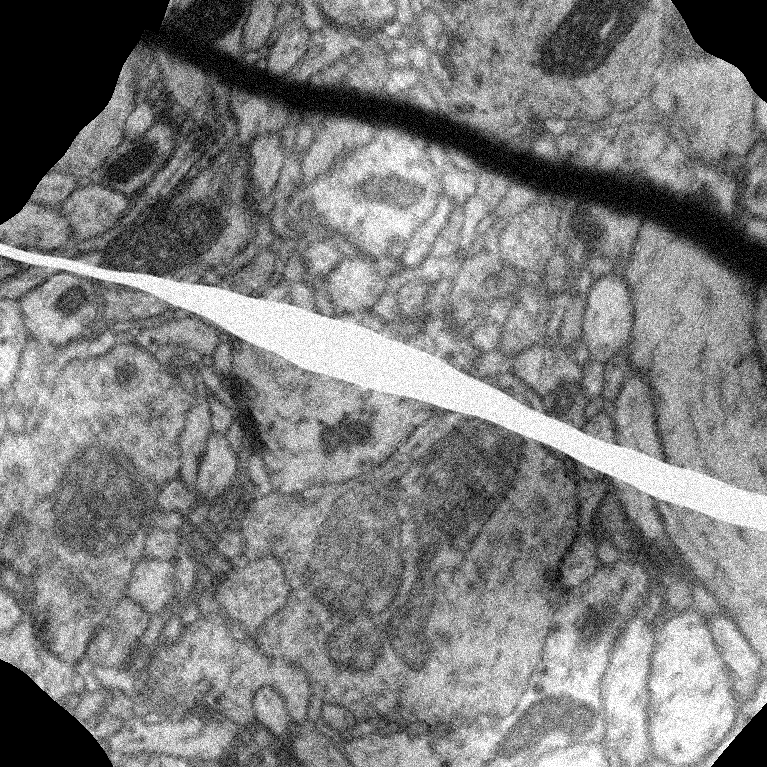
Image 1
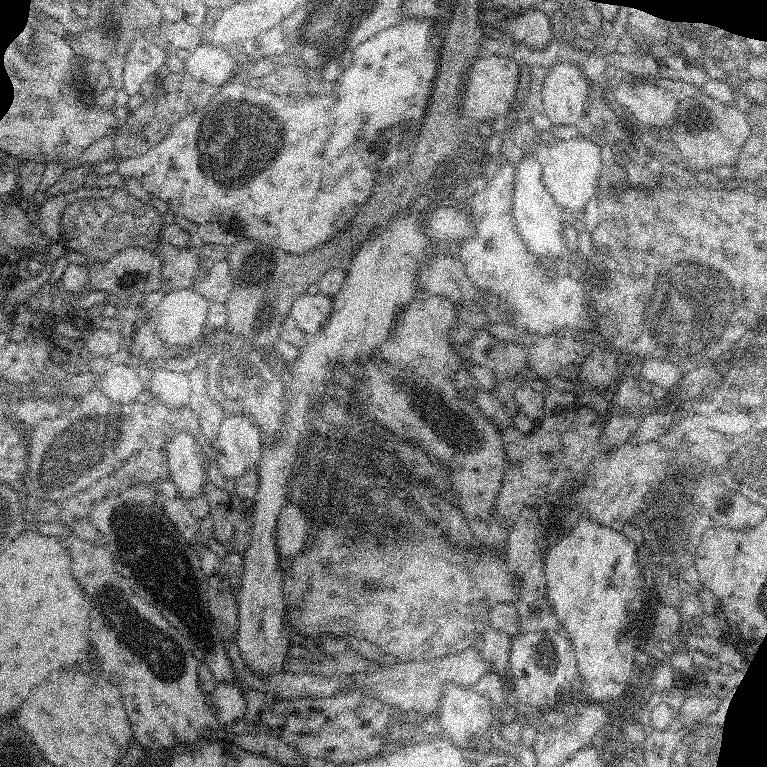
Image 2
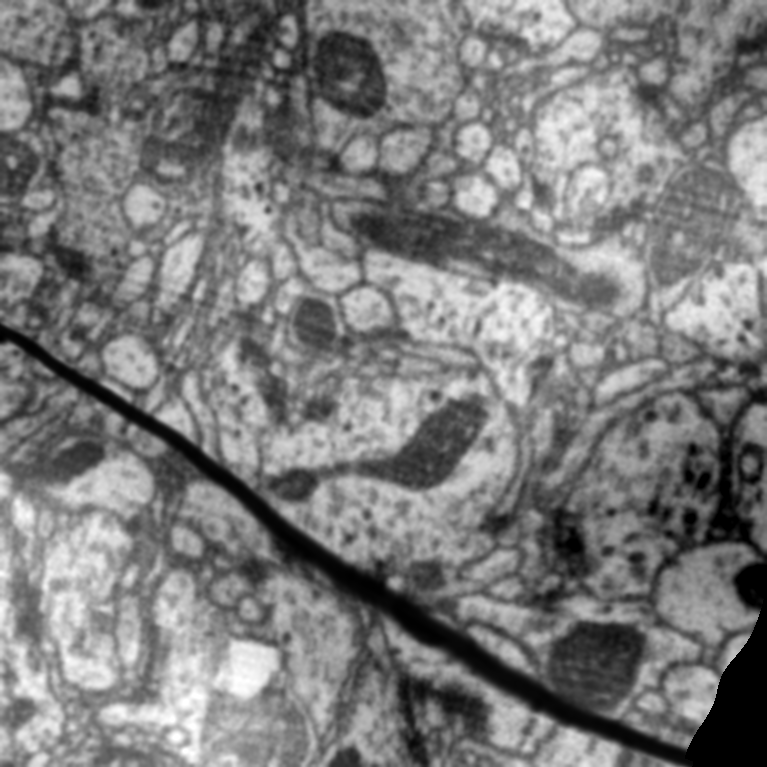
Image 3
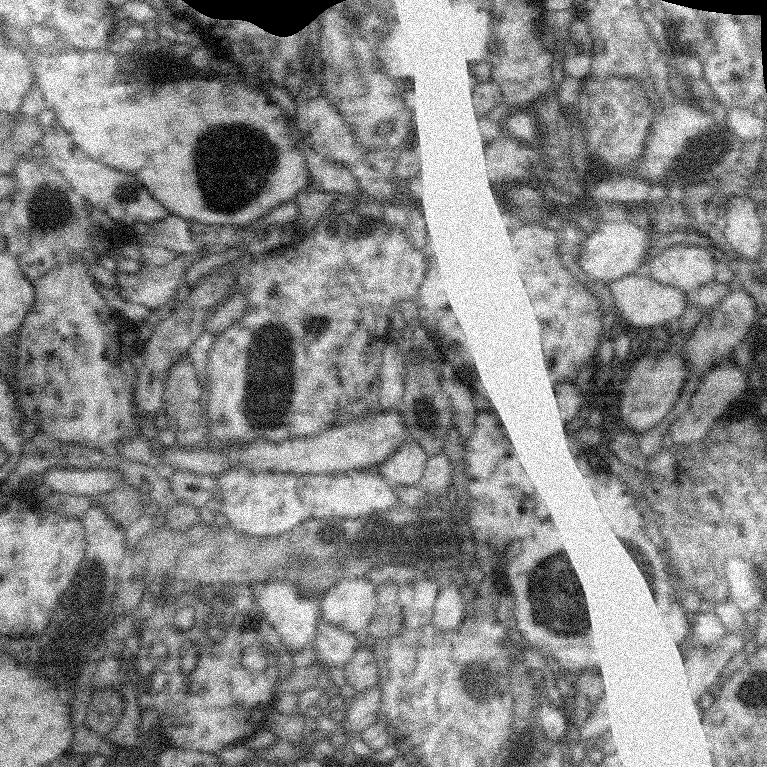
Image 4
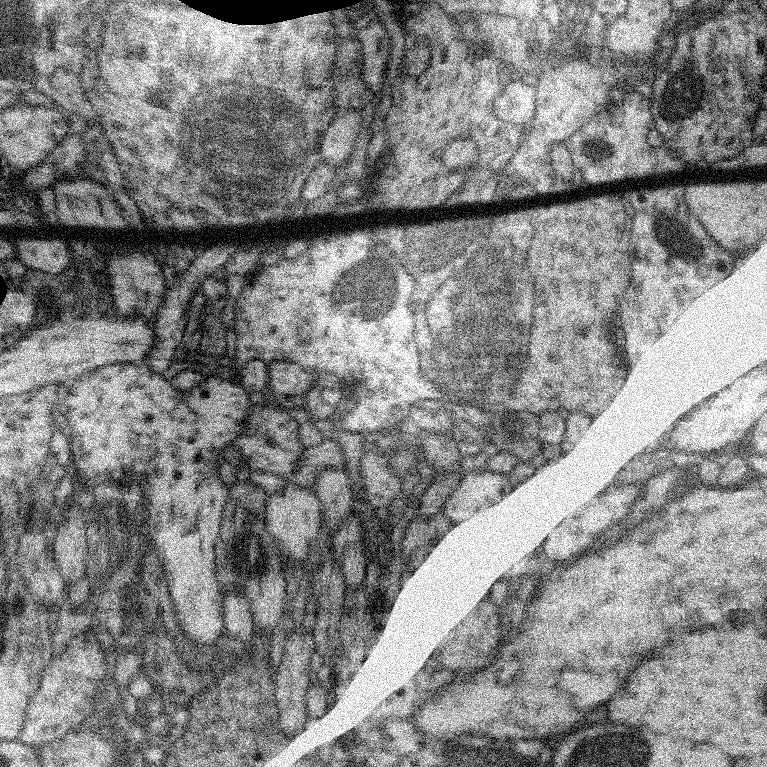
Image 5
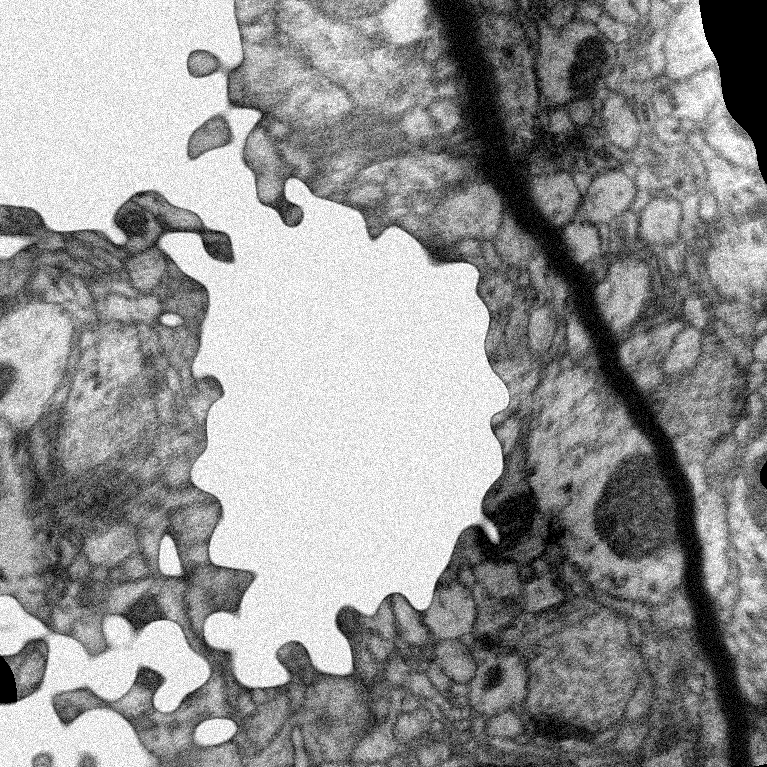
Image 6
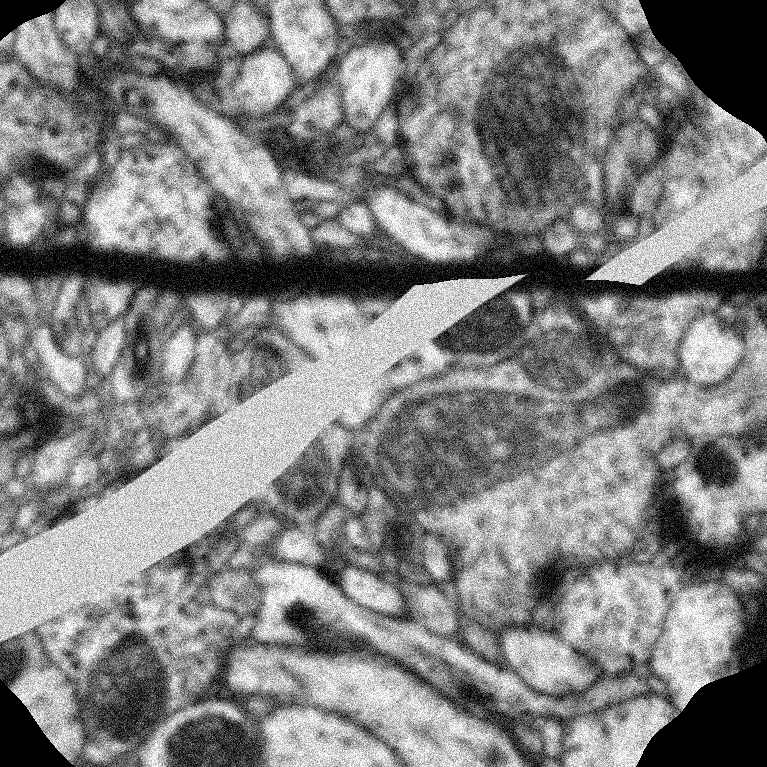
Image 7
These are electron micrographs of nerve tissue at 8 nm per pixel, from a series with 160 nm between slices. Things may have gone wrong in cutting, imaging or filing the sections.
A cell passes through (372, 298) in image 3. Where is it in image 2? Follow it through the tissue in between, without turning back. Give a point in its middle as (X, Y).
(311, 310)

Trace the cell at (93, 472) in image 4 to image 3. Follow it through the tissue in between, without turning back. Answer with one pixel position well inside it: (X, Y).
(629, 376)

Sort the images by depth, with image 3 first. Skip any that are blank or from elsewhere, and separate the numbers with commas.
3, 4, 6, 2, 7, 5, 1

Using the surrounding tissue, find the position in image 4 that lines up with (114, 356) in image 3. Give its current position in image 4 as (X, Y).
(679, 313)

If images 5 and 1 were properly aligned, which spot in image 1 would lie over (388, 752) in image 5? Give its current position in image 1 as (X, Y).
(619, 163)

